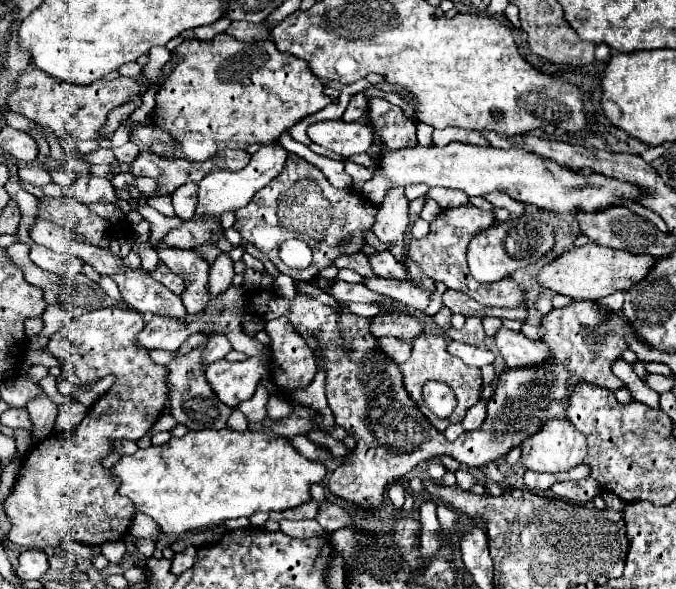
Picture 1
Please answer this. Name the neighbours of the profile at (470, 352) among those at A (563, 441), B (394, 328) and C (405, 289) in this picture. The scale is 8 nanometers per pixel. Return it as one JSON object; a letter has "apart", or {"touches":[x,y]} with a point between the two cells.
{"A":"apart","B":"apart","C":"apart"}

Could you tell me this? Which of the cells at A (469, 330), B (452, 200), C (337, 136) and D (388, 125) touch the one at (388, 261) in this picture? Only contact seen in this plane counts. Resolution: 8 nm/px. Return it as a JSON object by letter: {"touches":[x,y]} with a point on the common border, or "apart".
{"A":"apart","B":"apart","C":"apart","D":"apart"}

